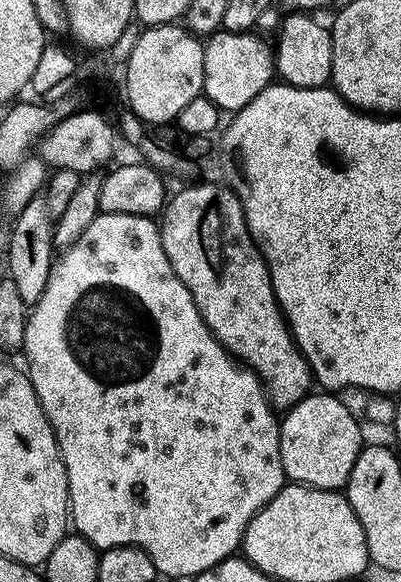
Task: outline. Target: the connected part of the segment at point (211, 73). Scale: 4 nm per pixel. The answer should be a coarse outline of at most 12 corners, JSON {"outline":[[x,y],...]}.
{"outline":[[220,30],[203,44],[203,96],[240,112],[276,75],[272,45]]}

